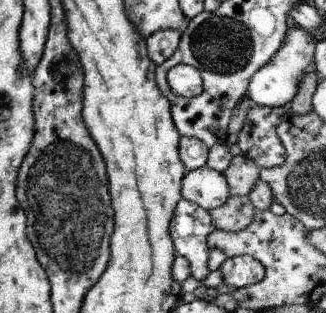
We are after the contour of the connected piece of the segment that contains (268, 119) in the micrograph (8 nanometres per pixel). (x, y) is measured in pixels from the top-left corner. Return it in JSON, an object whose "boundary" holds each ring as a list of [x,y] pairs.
{"boundary":[[[254,105],[238,134],[238,144],[242,155],[250,158],[262,170],[280,166],[287,160],[287,149],[277,129],[283,118],[290,114],[290,106],[268,108]]]}

